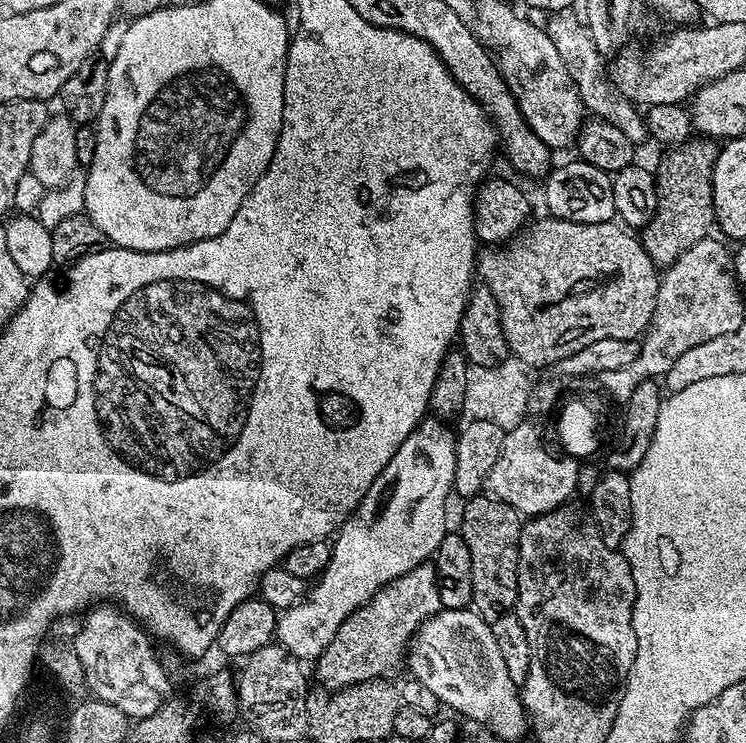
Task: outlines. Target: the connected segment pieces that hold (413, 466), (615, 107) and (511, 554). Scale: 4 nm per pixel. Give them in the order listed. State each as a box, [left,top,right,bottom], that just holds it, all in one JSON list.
[[276,418,456,661],[544,12,647,143],[458,494,522,622]]

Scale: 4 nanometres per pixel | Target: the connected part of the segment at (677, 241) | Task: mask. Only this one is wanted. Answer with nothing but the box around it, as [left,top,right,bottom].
[642,138,721,266]

